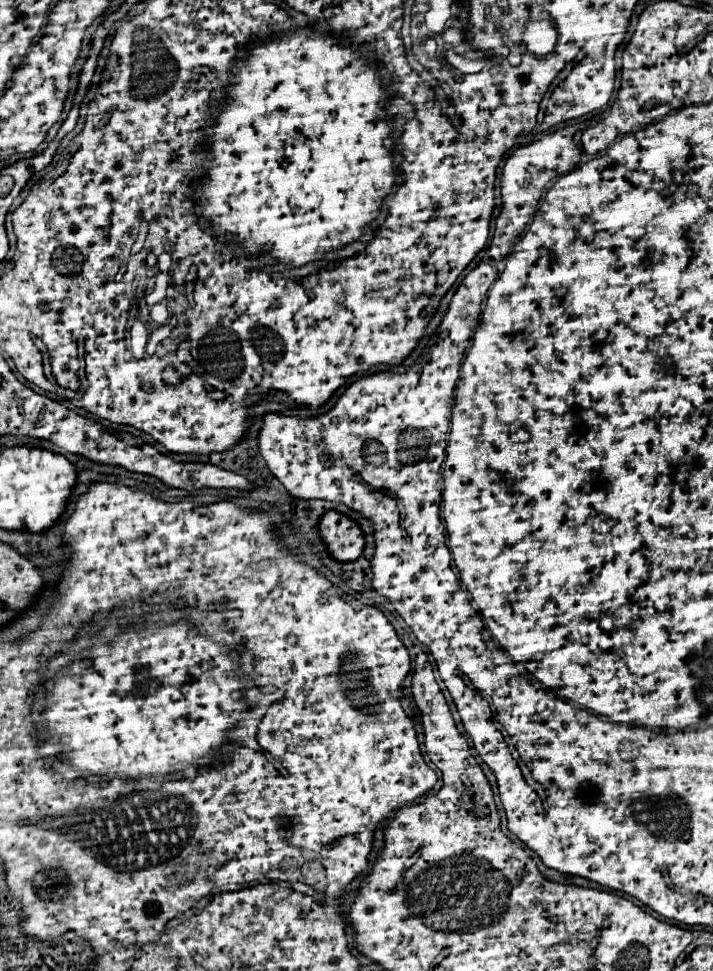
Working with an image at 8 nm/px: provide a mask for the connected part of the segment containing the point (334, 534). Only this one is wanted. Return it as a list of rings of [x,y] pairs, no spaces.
[[[327,511],[321,517],[319,531],[331,557],[337,561],[355,561],[365,547],[361,527],[339,511]]]

